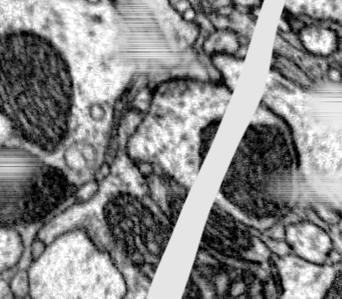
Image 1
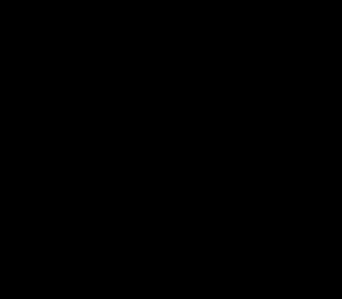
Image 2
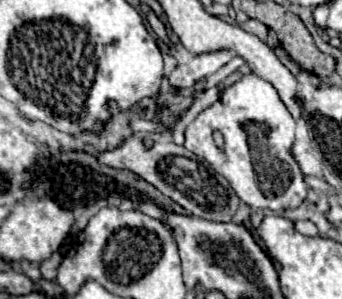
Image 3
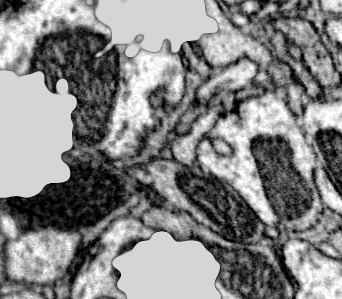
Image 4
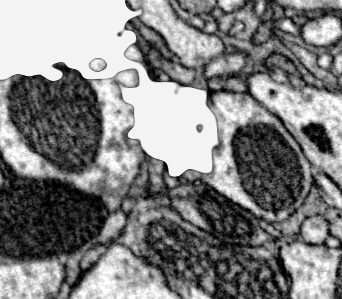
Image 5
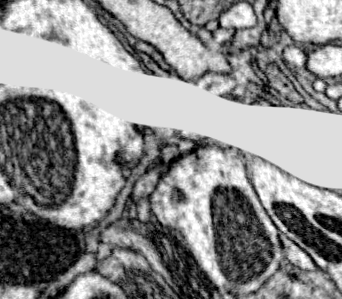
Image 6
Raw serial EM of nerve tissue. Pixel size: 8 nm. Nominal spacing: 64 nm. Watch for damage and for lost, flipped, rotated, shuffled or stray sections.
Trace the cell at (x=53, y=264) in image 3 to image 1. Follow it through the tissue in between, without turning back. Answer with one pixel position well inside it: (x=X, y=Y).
(x=20, y=284)

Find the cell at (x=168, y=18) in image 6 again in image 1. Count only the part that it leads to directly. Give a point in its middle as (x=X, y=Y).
(x=178, y=35)

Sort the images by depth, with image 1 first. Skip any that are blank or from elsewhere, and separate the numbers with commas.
1, 5, 6, 4, 3

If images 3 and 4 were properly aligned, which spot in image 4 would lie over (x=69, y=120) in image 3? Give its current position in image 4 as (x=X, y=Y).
(x=84, y=131)

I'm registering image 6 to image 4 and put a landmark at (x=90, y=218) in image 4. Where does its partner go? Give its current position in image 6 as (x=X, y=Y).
(x=54, y=270)

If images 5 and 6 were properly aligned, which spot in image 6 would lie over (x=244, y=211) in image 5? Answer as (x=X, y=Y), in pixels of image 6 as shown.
(x=211, y=282)

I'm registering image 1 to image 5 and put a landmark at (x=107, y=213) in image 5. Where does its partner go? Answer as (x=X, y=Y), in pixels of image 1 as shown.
(x=76, y=185)

